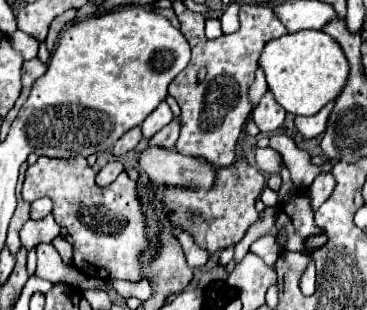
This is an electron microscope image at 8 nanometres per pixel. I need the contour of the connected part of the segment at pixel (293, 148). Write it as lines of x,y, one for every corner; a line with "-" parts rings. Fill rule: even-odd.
273,135
271,137
271,149
279,151
279,155
283,157
283,163
287,165
289,173
291,173
291,181
299,187
299,189
307,189
313,183
315,177
323,172
330,172
333,163
327,161
321,167
311,165
310,154
307,151
301,151
291,137
287,135

